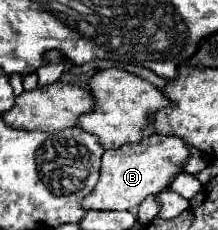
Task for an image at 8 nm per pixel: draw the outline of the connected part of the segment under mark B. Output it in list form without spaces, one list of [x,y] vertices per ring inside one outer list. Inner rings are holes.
[[[152,135],[144,141],[138,141],[136,145],[122,145],[120,149],[108,149],[102,155],[102,167],[100,167],[100,179],[92,193],[84,197],[82,209],[90,211],[128,211],[132,207],[138,207],[148,195],[160,193],[168,189],[168,185],[174,181],[178,173],[182,173],[182,167],[186,165],[190,153],[186,143],[180,137],[166,137],[166,135]]]

